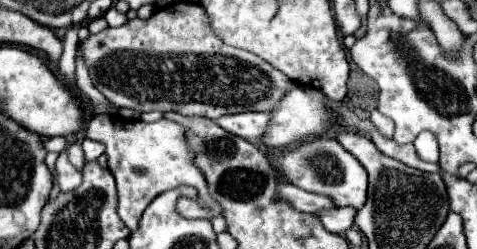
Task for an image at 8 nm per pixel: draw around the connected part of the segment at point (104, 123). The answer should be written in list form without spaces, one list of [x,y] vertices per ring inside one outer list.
[[[109,114],[93,116],[85,126],[85,138],[97,140],[105,146],[105,156],[109,170],[117,182],[117,196],[119,208],[117,214],[125,222],[125,226],[135,232],[139,228],[139,218],[145,208],[151,204],[155,196],[165,190],[177,188],[177,184],[193,186],[197,190],[197,200],[179,198],[177,212],[185,218],[211,218],[219,216],[219,204],[213,204],[213,198],[207,192],[207,182],[203,174],[193,164],[193,154],[185,142],[183,128],[171,120],[157,120],[157,122],[143,122],[143,120],[117,120]]]

